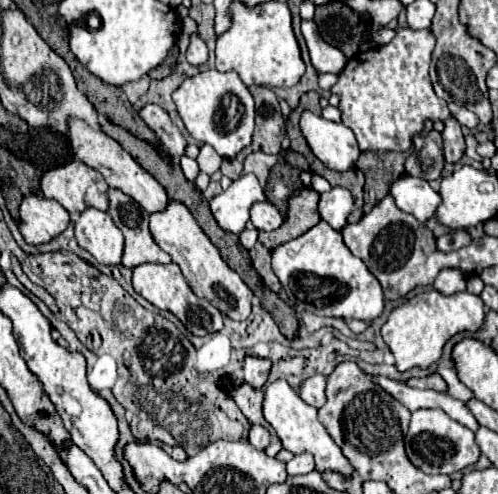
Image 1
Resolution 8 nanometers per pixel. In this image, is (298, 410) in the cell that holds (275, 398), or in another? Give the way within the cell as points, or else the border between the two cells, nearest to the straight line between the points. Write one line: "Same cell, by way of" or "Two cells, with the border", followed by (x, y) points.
Same cell, by way of (289, 402)

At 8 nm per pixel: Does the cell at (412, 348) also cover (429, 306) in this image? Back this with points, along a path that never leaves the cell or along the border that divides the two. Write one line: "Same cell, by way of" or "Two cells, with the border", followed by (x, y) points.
Same cell, by way of (417, 327)

